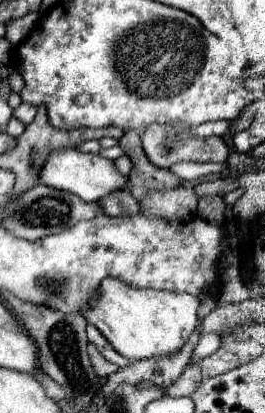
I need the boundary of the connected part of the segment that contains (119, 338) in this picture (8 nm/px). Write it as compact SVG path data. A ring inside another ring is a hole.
M104 279L98 291L98 299L82 311L82 315L92 323L110 345L128 359L146 359L160 357L178 351L192 329L198 323L196 311L200 301L194 295L176 293L176 291L156 291L156 289L136 289L122 279Z

